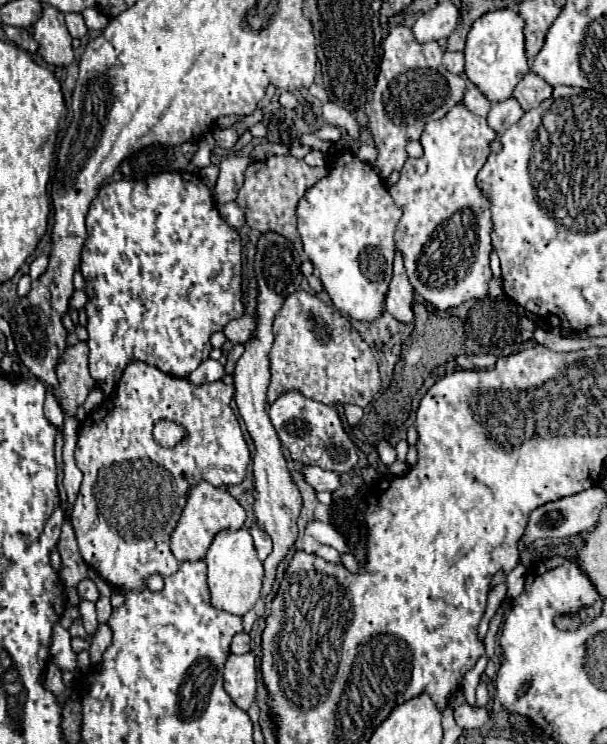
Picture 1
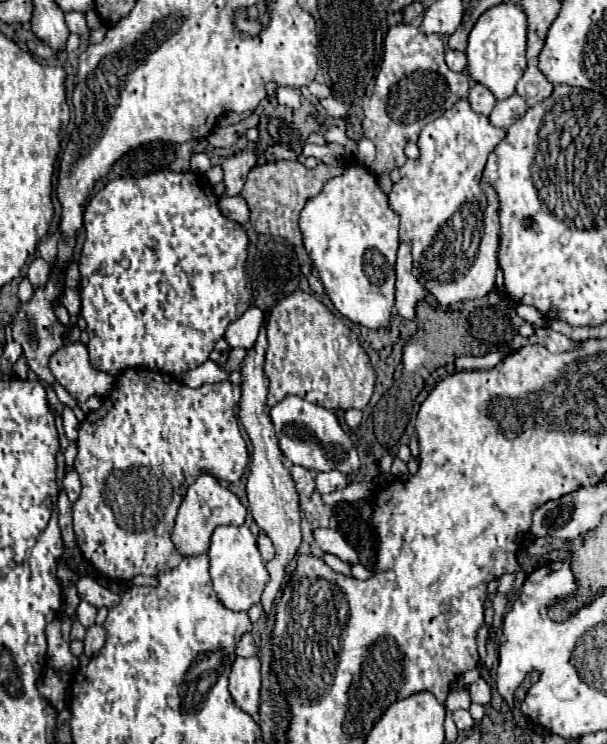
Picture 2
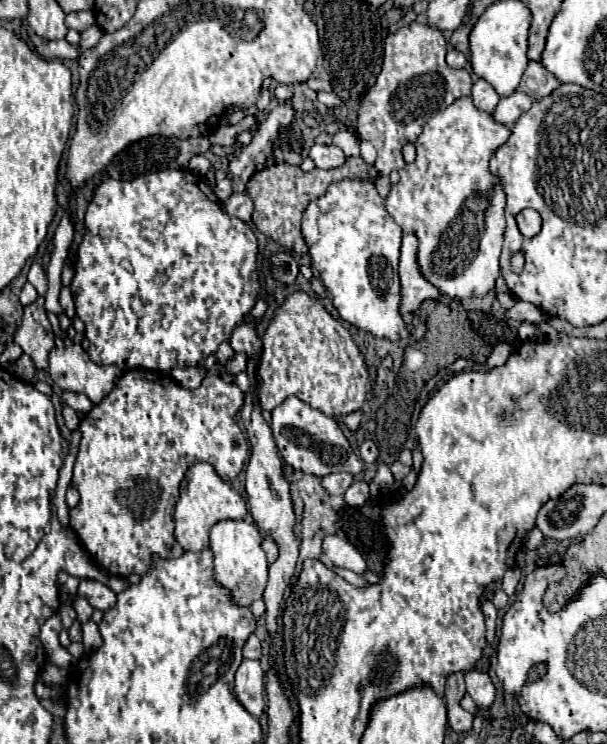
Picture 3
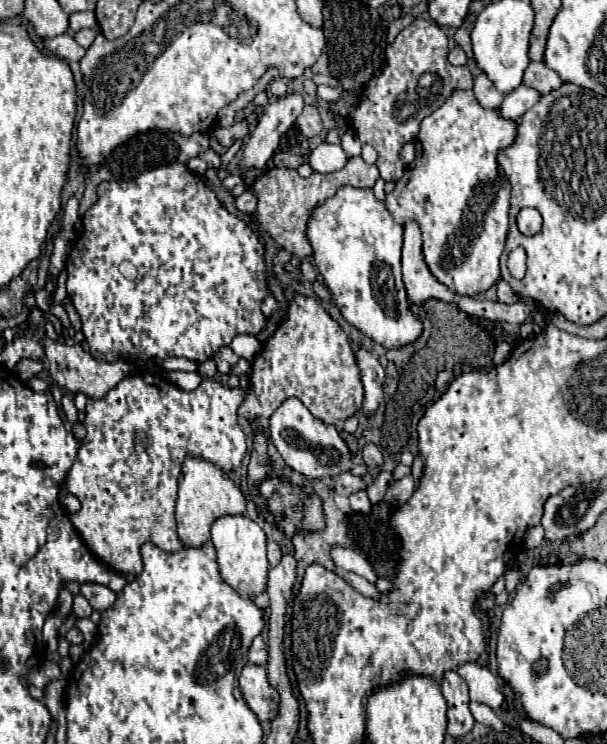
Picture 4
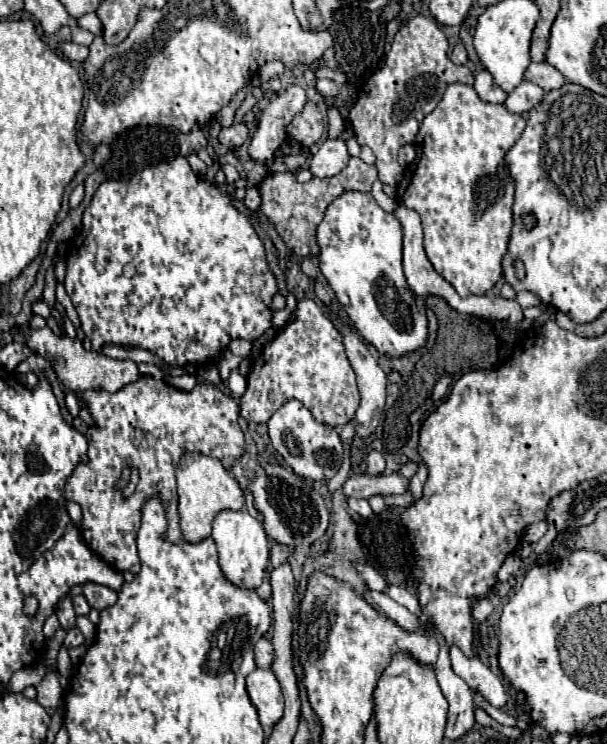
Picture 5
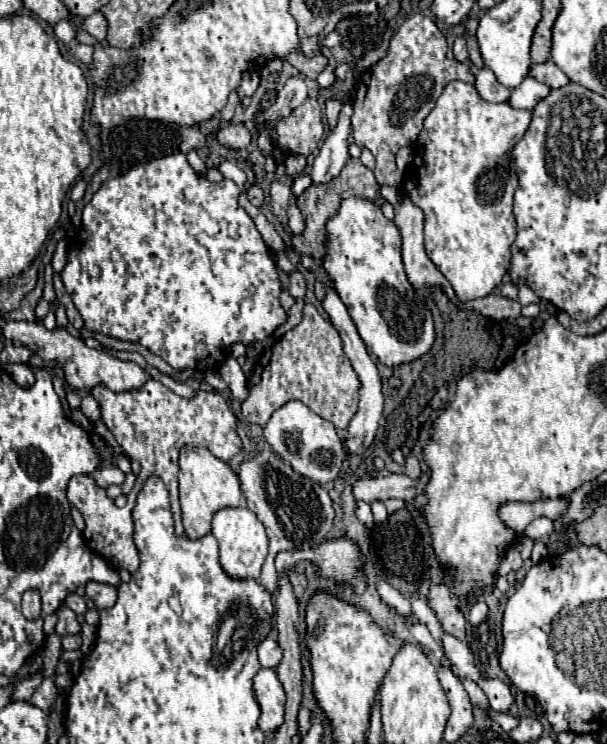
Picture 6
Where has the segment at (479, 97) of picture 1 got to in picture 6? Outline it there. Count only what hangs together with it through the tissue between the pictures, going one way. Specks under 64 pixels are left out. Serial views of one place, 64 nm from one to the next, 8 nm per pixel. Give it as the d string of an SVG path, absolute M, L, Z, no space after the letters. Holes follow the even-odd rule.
M490 68L478 70L474 86L480 92L480 96L488 102L508 102L510 98L510 88L502 86Z

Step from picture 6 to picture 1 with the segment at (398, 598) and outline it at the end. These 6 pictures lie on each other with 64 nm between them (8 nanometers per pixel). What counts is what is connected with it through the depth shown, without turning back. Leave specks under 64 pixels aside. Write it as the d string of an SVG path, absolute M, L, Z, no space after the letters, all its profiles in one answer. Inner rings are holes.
M312 522L312 524L306 526L306 534L310 534L312 538L316 538L320 544L332 546L332 548L338 550L340 554L348 554L348 552L350 552L350 548L348 548L348 544L344 542L344 538L342 538L330 524Z

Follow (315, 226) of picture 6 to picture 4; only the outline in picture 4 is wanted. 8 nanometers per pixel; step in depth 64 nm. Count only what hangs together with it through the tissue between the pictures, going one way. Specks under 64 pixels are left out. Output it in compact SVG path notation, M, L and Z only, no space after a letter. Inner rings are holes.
M362 158L348 160L348 164L334 174L312 174L310 178L300 178L295 169L276 168L268 169L252 184L252 192L258 196L258 208L256 218L264 230L270 232L270 236L292 256L306 258L312 254L312 246L308 240L308 222L312 216L312 210L322 206L328 198L332 198L338 188L342 186L354 186L354 188L372 188L378 180L378 168L366 164Z

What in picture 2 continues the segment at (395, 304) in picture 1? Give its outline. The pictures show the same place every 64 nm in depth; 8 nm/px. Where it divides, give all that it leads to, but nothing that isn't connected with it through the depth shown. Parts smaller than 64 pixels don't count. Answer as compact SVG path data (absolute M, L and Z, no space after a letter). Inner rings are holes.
M400 242L396 262L396 310L402 318L414 320L416 304L428 296L428 290L416 280L412 272L412 246Z

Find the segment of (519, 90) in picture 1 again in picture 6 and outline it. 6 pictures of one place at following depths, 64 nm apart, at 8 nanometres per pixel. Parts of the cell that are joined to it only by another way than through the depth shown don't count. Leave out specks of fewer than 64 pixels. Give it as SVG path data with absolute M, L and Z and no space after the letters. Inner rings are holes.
M548 60L544 64L534 64L530 68L530 76L534 76L536 80L548 84L550 88L562 88L570 82L570 78L552 60Z

